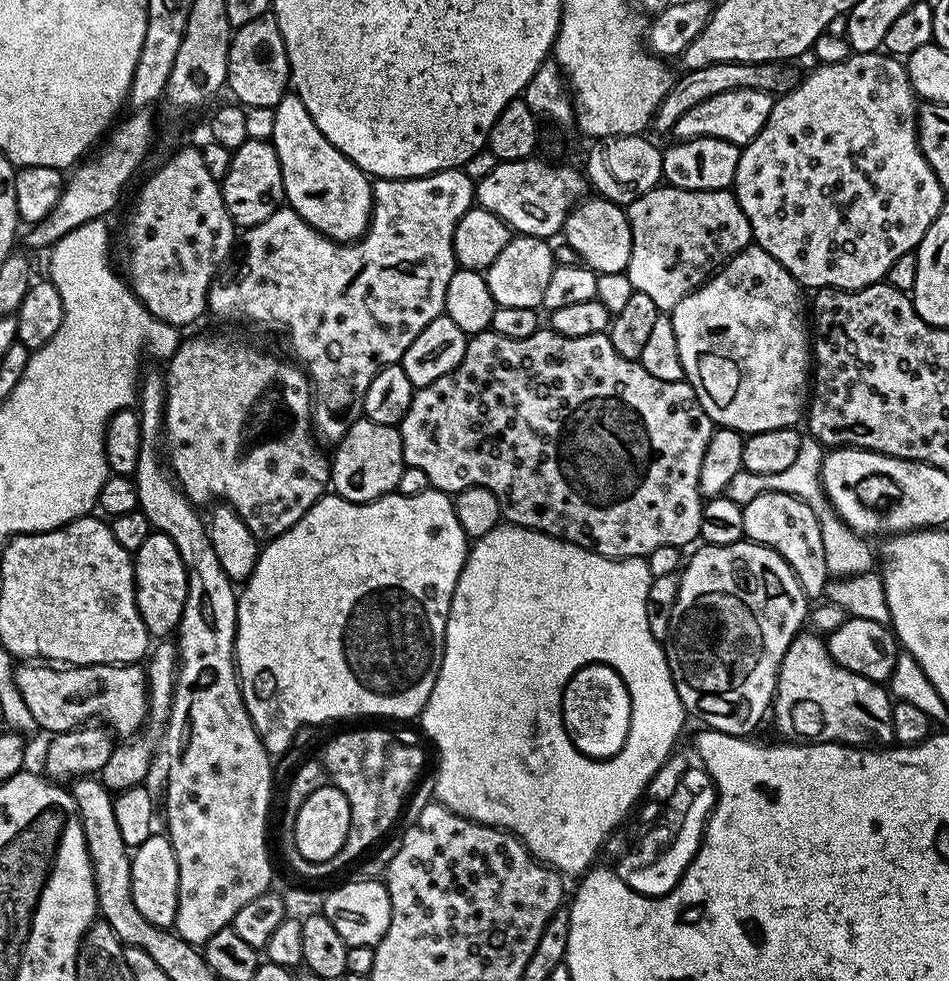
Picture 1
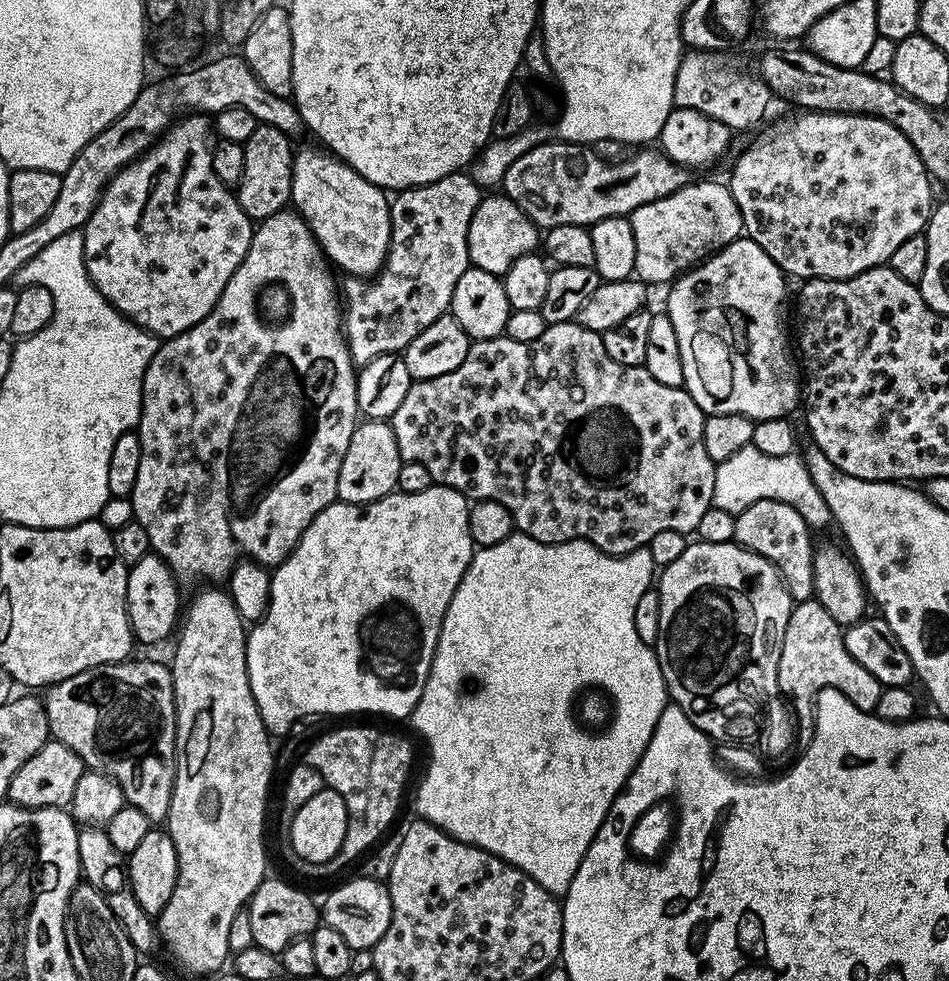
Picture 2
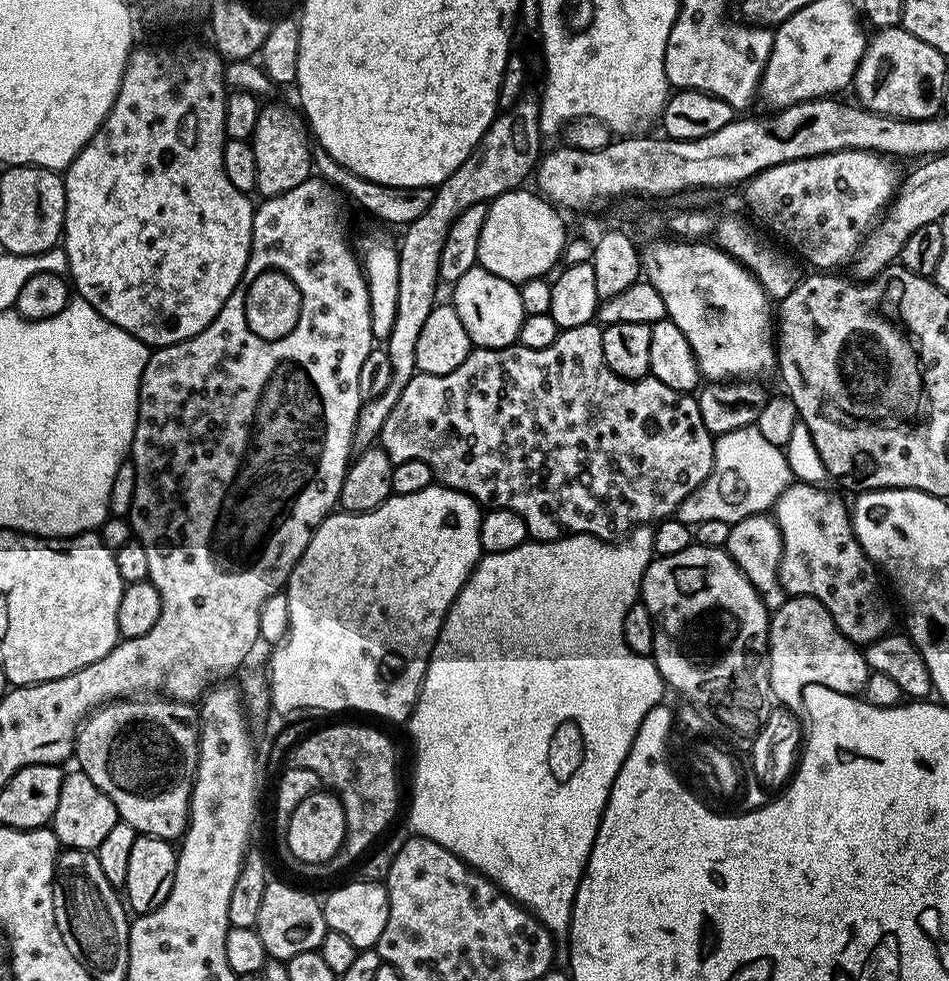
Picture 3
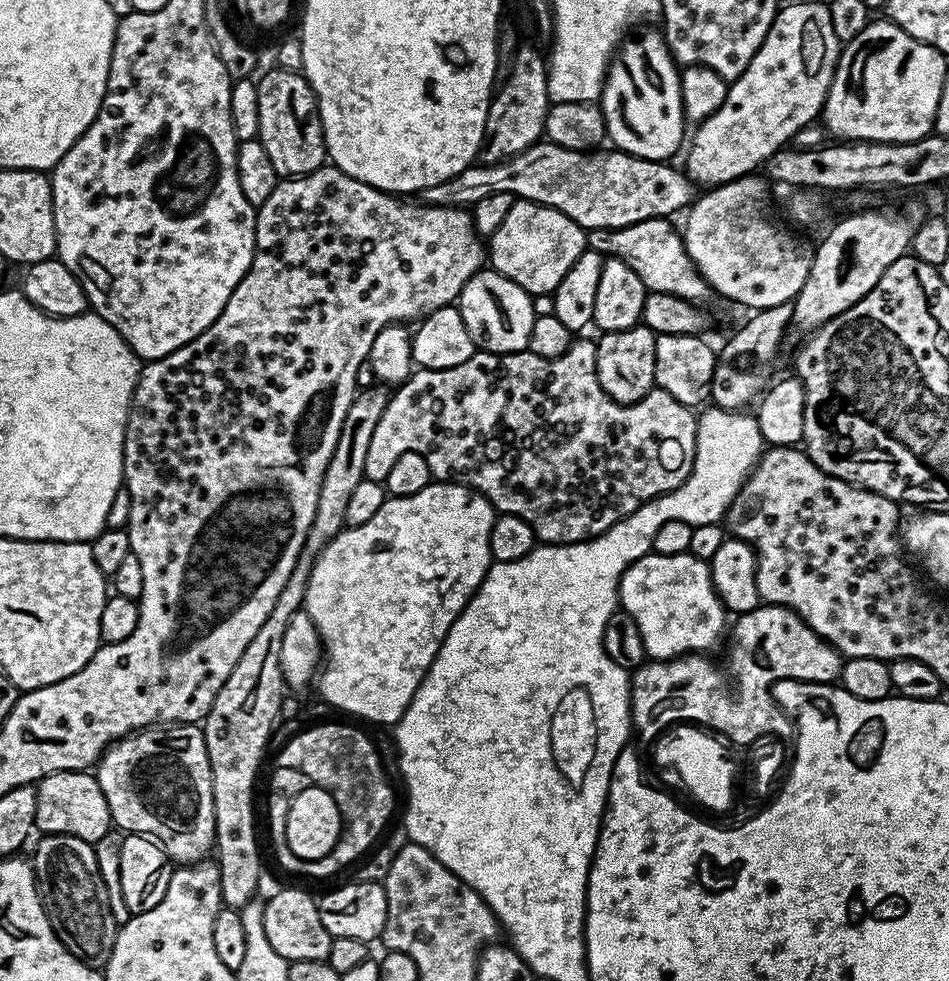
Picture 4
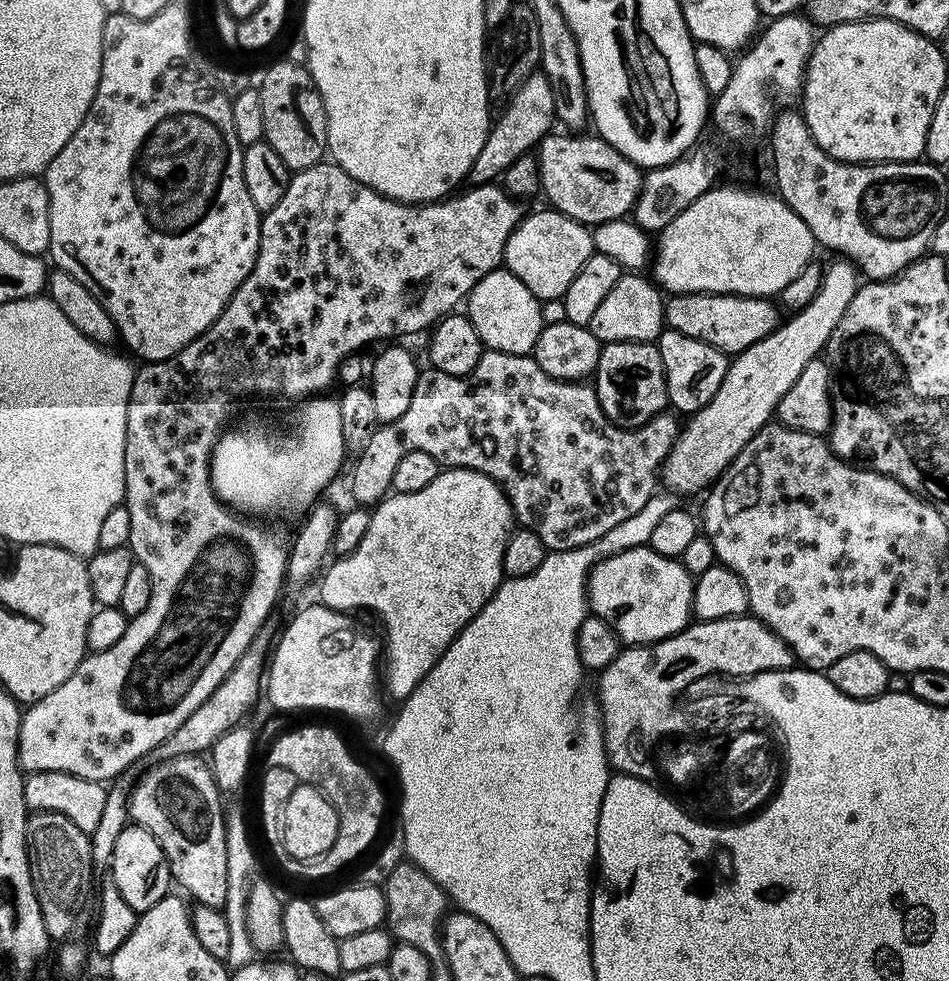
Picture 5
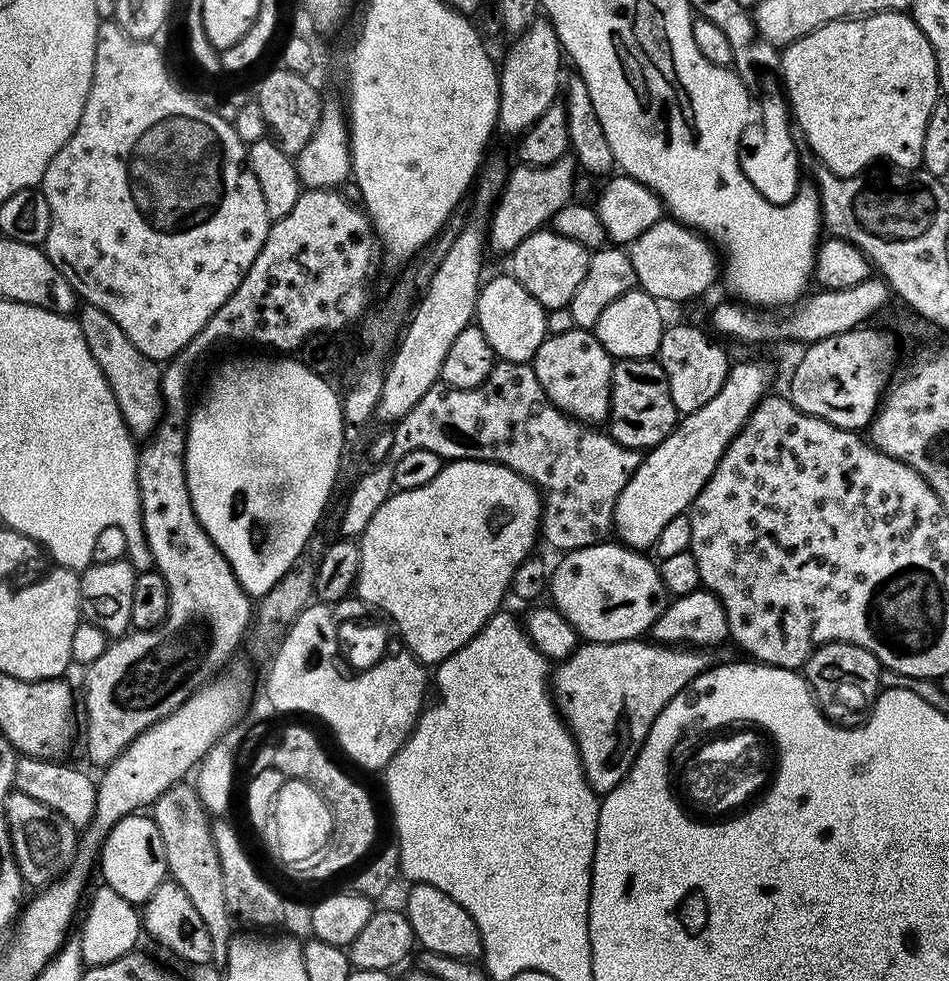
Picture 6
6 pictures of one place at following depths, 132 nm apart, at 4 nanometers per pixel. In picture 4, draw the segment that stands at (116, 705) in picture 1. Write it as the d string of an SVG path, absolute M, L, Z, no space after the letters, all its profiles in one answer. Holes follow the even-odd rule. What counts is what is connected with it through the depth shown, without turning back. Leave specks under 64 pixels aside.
M153 726L146 734L129 734L108 745L94 768L98 786L106 794L113 825L125 834L151 836L177 865L195 864L213 851L216 843L212 771L200 726Z

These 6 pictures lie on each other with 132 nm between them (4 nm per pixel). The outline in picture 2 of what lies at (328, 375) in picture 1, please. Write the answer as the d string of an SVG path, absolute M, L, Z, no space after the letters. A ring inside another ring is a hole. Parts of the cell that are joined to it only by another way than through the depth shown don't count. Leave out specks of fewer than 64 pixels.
M463 171L451 172L446 178L438 178L438 182L397 191L391 197L392 233L384 267L369 280L348 278L342 284L342 331L348 342L348 353L352 356L353 364L363 366L380 355L403 353L405 346L419 332L426 330L430 322L451 309L454 286L458 286L458 278L462 278L462 274L470 267L470 218L474 218L474 210L478 210L481 199L482 190L472 181L471 175Z

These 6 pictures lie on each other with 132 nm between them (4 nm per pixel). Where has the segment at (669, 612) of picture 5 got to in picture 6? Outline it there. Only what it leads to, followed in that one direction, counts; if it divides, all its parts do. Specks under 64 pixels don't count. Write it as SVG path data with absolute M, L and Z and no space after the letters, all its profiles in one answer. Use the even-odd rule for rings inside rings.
M601 542L563 553L556 568L550 572L551 603L564 615L566 622L574 626L577 637L593 644L622 642L643 637L652 624L665 612L670 603L666 586L660 577L660 569L647 560L643 551L627 547L619 542Z

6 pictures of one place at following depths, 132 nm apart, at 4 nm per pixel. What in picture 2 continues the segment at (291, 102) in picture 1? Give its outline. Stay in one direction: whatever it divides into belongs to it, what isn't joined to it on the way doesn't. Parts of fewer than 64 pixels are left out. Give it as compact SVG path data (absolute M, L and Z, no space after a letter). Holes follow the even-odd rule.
M319 147L316 148L304 148L301 152L299 149L293 155L291 207L308 223L308 228L314 234L316 241L320 243L320 249L325 257L337 269L340 267L342 271L348 272L344 274L352 278L371 278L384 267L384 259L390 246L392 223L390 222L389 197L385 189L359 176L339 156L334 156L331 152L321 150Z

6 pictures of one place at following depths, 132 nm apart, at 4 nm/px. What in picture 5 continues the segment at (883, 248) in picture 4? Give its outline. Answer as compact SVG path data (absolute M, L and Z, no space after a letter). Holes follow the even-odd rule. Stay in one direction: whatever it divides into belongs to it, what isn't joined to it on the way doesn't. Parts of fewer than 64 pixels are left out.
M847 258L833 260L836 261L829 268L823 269L816 297L799 312L789 315L788 321L785 324L783 321L766 338L735 353L726 378L722 378L722 386L718 386L718 394L714 394L702 410L687 417L688 425L681 427L662 469L662 484L668 487L665 489L669 493L703 493L711 488L730 462L738 458L742 446L775 417L782 394L798 382L798 374L827 349L830 334L834 334L834 326L838 326L842 314L846 314L858 287L856 265Z

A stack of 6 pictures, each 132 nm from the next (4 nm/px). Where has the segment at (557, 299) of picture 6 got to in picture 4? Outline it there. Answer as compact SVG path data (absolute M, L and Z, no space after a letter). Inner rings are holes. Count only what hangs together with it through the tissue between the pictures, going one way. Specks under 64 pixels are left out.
M513 199L510 214L502 221L502 226L494 230L490 238L490 264L495 271L501 272L510 282L518 282L522 290L533 297L546 296L556 291L558 282L566 278L566 270L578 262L578 258L586 251L586 232L574 223L566 214L554 210L550 206L542 206L533 200Z

